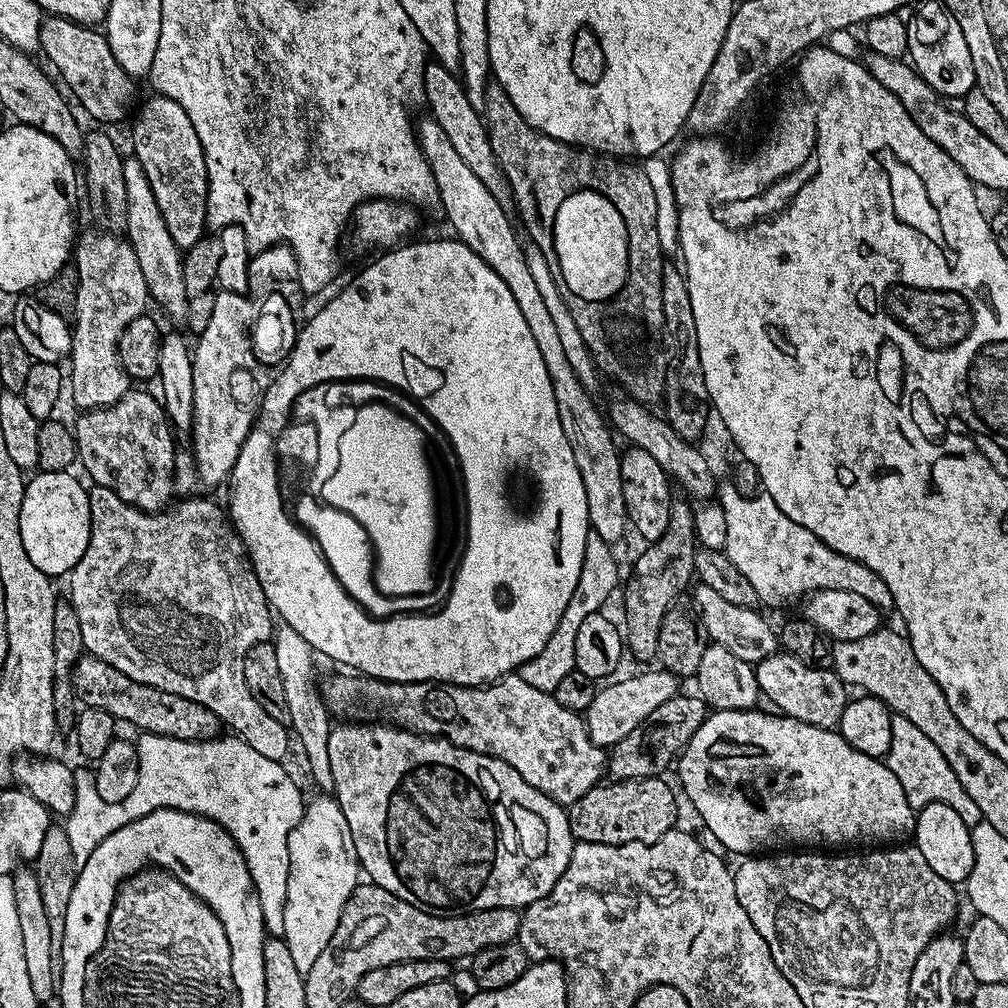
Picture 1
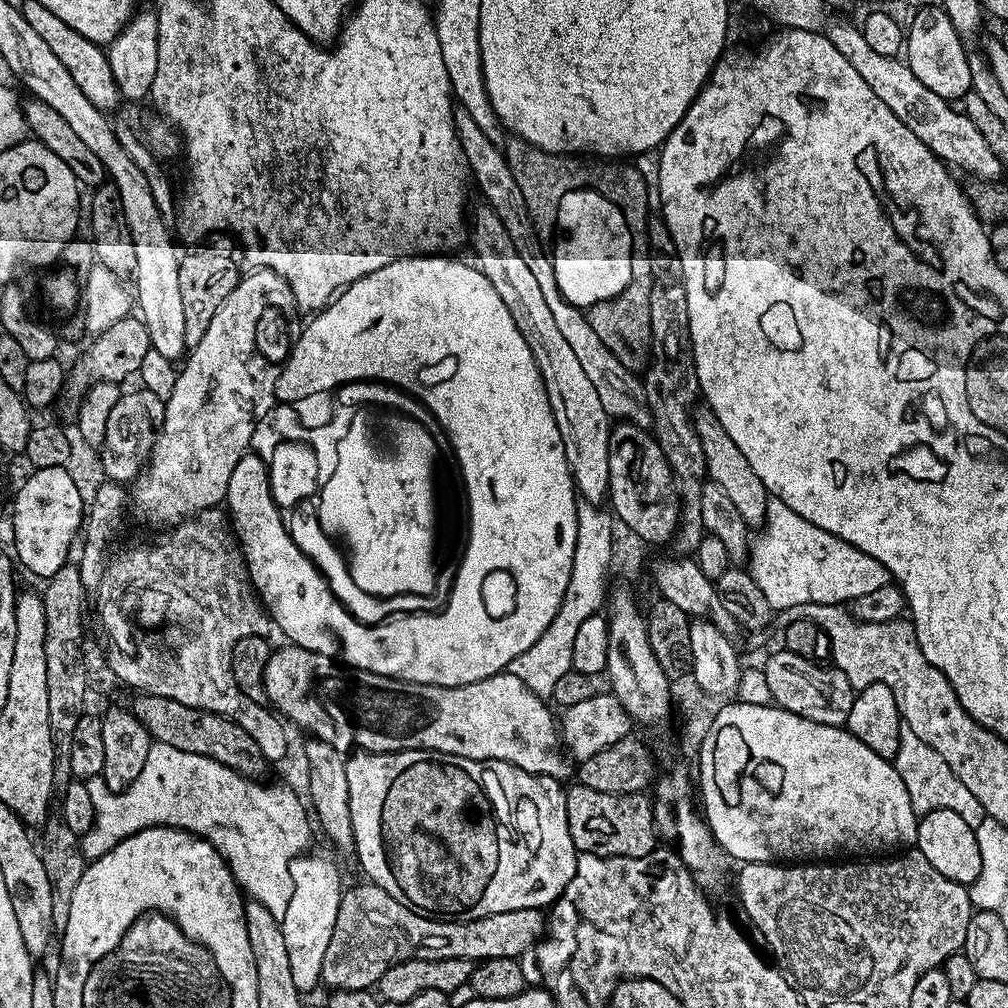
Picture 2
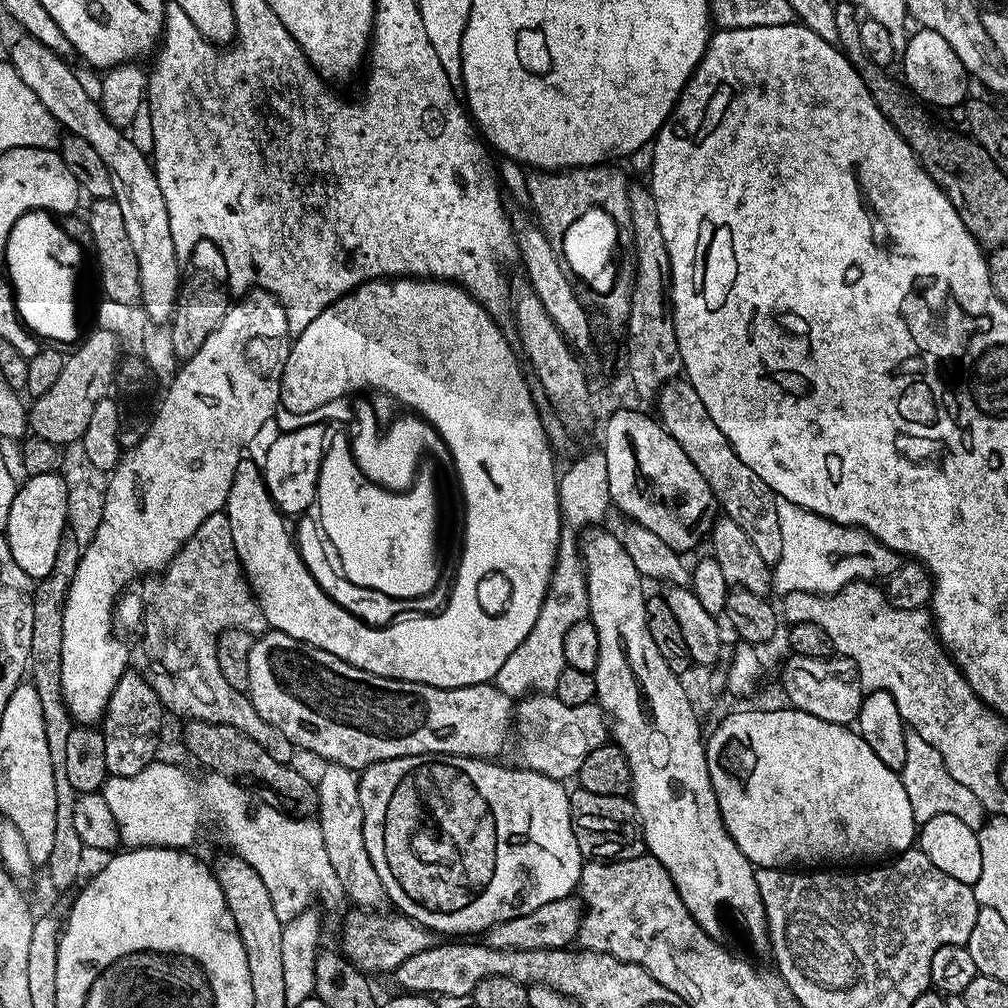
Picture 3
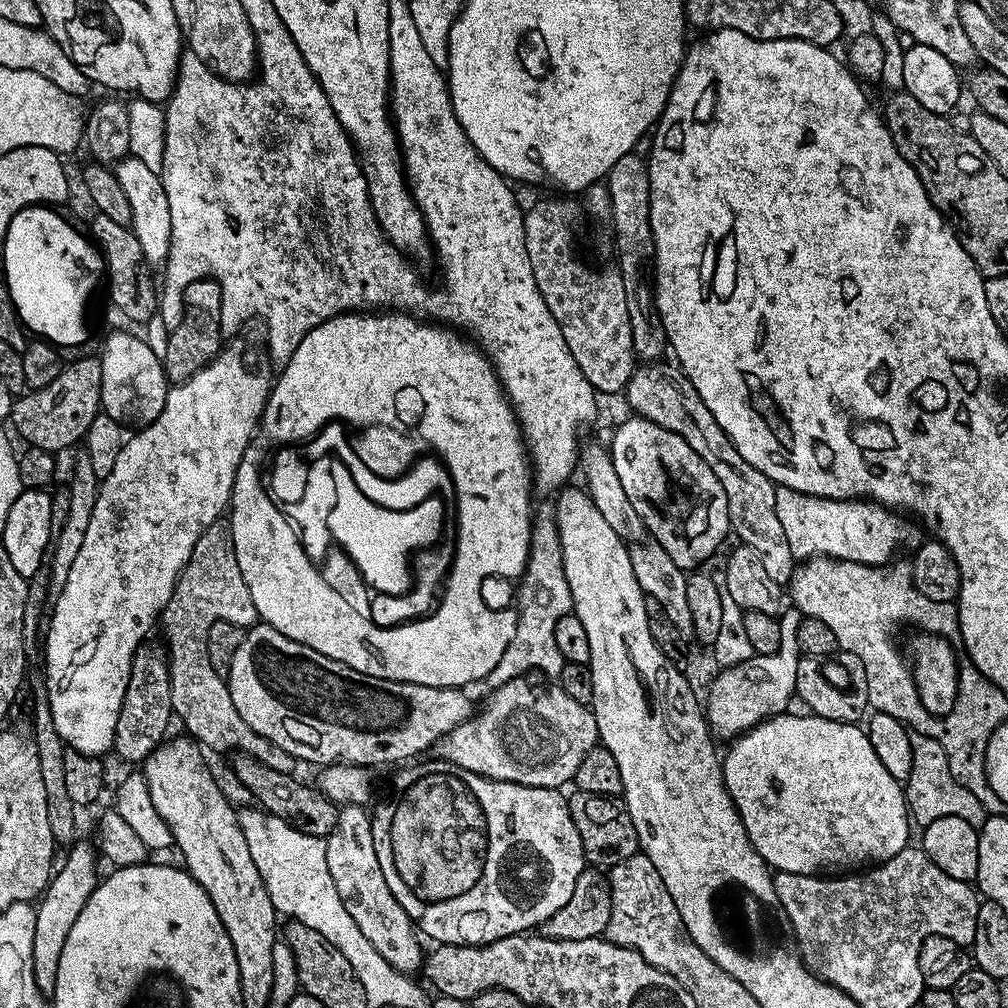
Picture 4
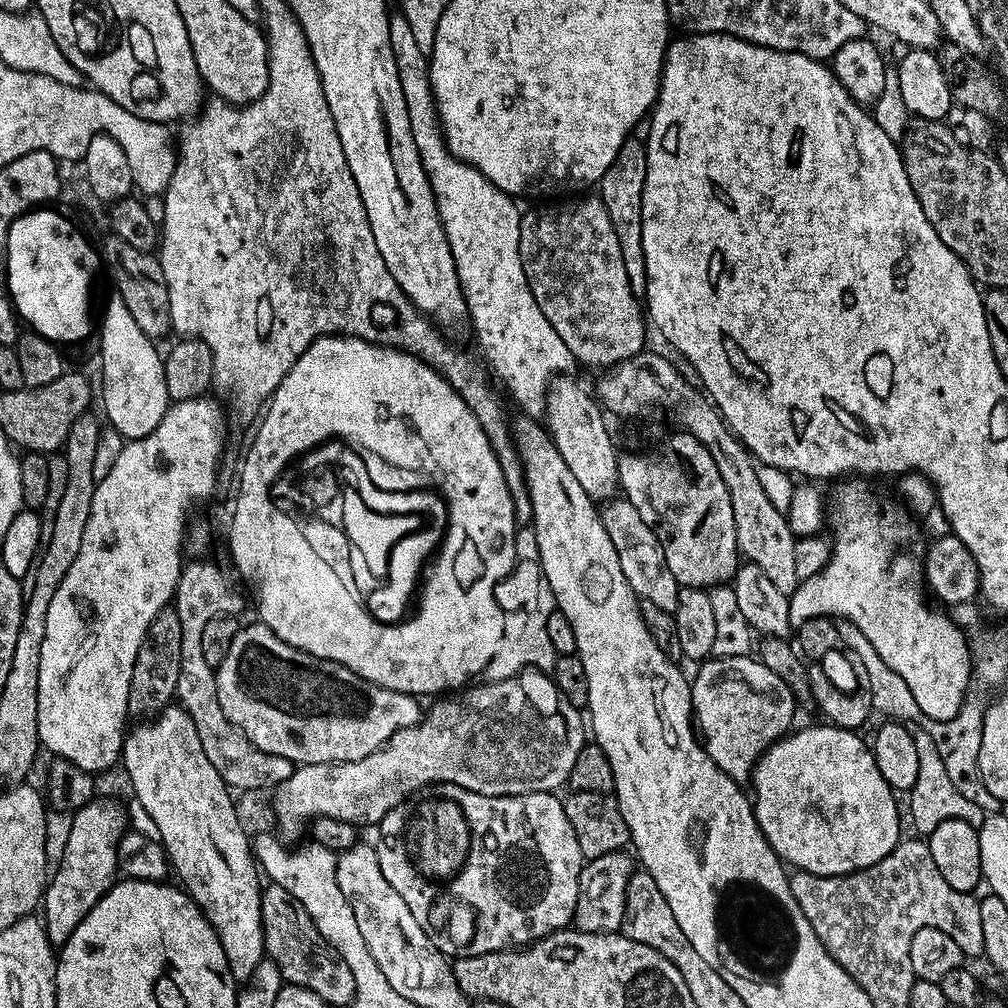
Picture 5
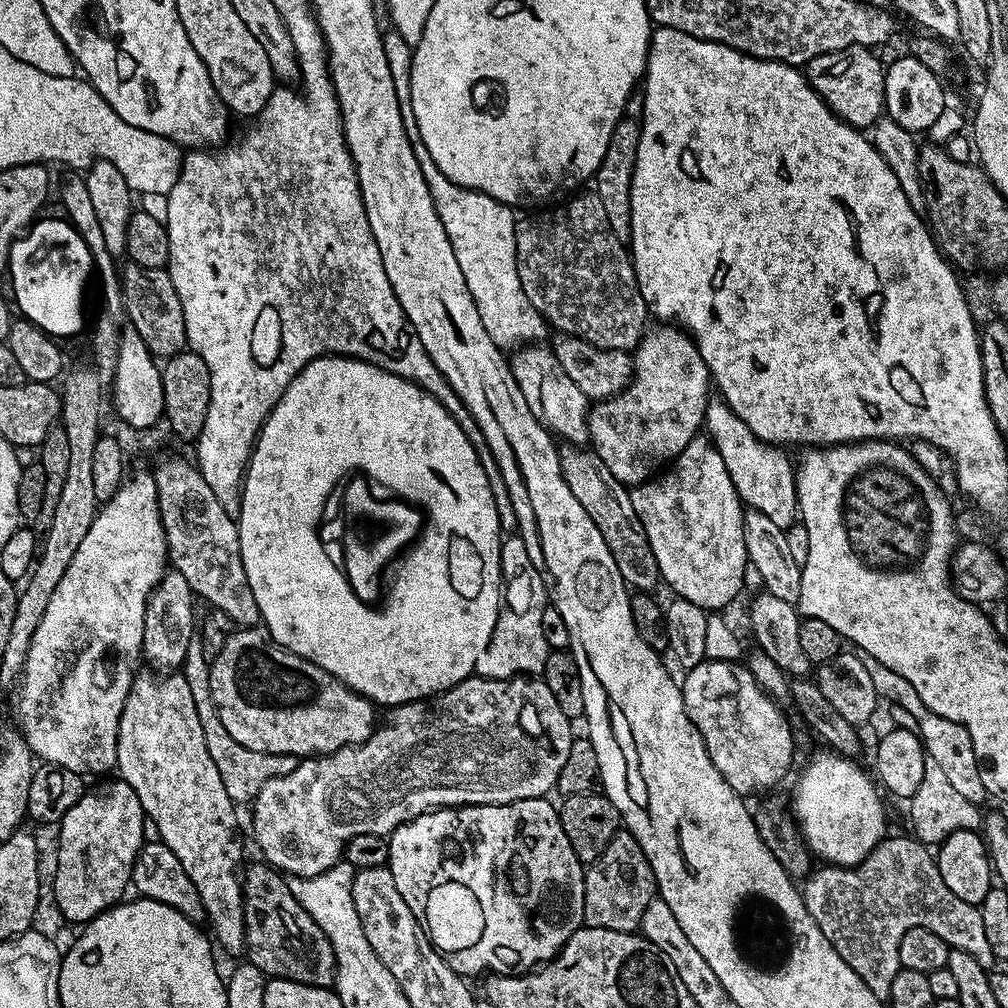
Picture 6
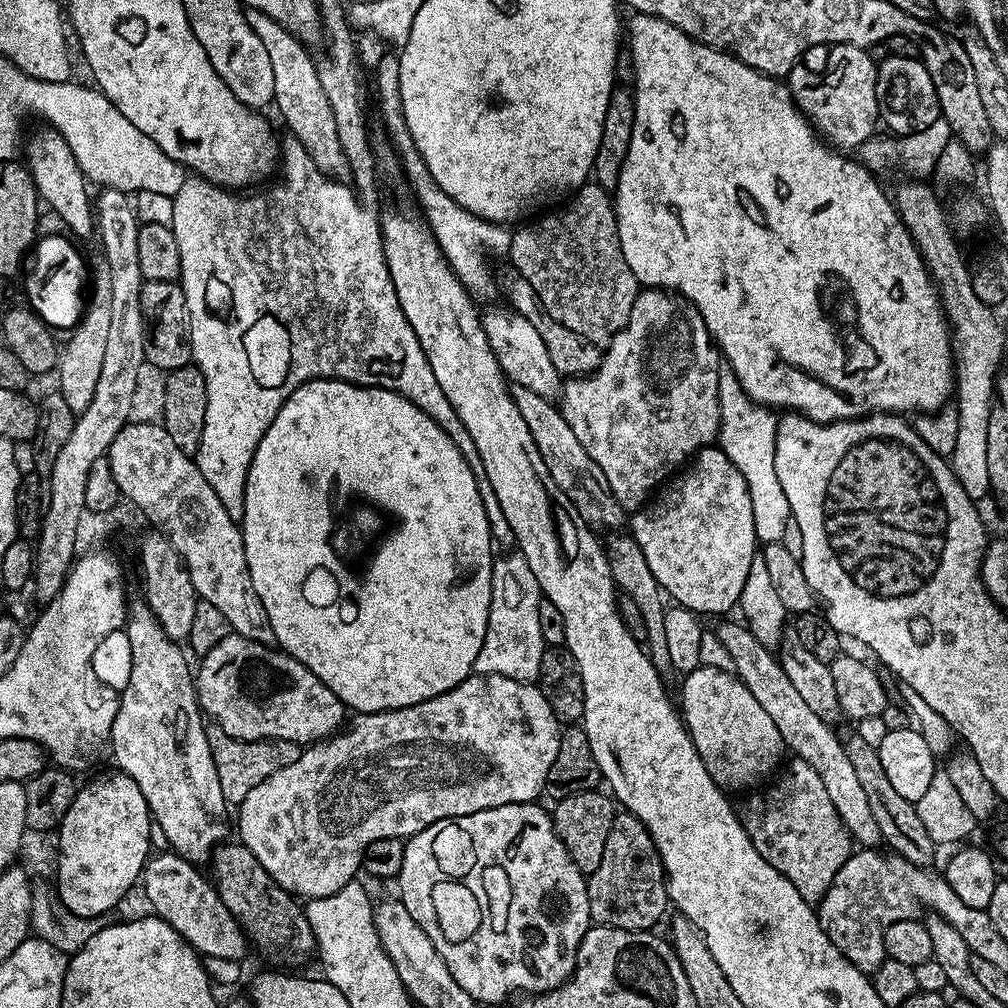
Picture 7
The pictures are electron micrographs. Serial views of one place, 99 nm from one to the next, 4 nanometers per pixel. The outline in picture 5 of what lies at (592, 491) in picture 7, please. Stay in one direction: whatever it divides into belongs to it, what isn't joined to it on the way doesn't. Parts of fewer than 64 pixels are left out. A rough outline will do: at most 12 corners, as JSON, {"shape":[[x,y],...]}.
{"shape":[[627,498],[599,513],[626,582],[675,613],[682,585]]}

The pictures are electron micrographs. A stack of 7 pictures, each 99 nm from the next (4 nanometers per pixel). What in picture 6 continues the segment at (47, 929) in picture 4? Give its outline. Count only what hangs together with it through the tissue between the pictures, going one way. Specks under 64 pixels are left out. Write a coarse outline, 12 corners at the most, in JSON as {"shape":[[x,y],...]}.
{"shape":[[125,780],[60,820],[56,908],[83,926],[125,899],[146,817]]}

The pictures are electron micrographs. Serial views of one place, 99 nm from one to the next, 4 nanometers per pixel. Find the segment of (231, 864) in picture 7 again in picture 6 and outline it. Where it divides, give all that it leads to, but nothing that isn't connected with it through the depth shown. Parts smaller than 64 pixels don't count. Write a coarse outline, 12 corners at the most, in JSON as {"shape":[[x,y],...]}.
{"shape":[[271,864],[242,872],[247,963],[332,988],[318,922]]}

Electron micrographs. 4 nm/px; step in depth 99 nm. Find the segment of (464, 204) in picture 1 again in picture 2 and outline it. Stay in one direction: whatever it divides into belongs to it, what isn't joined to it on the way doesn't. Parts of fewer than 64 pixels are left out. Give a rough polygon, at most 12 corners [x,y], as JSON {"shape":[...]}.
{"shape":[[471,213],[476,267],[510,310],[576,491],[609,499],[610,417],[502,218]]}

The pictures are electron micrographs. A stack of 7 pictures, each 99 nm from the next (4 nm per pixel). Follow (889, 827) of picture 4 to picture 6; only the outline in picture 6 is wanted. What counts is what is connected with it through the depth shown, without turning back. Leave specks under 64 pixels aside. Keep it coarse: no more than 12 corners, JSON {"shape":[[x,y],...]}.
{"shape":[[823,750],[791,811],[817,861],[860,864],[886,839],[877,781]]}

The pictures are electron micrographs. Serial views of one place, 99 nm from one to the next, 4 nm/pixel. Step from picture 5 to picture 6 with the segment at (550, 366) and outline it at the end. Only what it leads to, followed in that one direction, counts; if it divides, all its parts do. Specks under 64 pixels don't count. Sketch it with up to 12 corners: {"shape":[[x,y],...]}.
{"shape":[[427,165],[454,254],[484,272],[512,350],[549,325],[516,269],[517,213]]}

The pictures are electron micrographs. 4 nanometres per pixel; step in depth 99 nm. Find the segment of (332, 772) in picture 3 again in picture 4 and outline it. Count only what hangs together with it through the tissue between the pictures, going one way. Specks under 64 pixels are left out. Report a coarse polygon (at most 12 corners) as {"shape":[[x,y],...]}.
{"shape":[[345,804],[326,866],[370,946],[405,974],[425,949],[390,894],[367,807]]}

